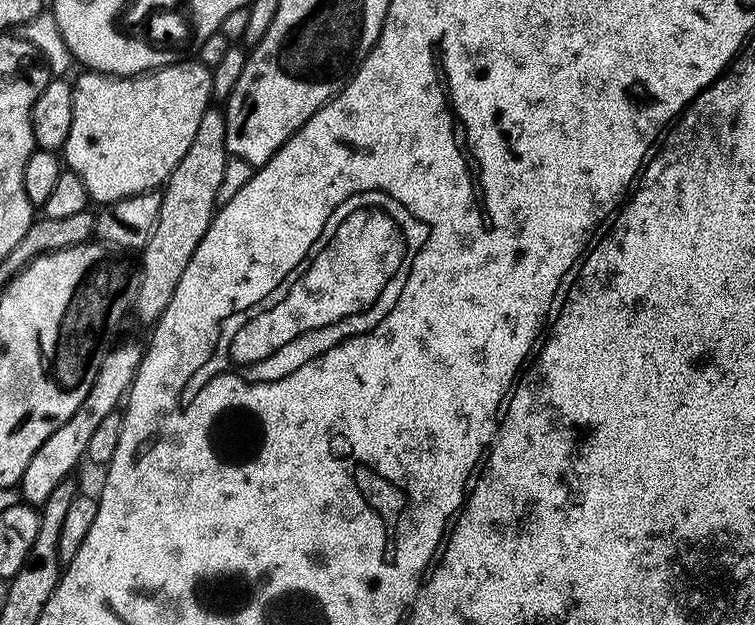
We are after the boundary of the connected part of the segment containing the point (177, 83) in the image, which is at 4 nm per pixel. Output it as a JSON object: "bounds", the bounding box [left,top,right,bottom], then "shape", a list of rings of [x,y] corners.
{"bounds":[62,62,212,205],"shape":[[[181,62],[179,64],[168,64],[165,68],[158,68],[138,76],[106,76],[103,72],[91,70],[81,71],[80,77],[75,77],[72,85],[74,94],[74,122],[70,122],[70,138],[66,138],[62,149],[62,160],[67,171],[78,174],[82,182],[86,182],[86,190],[97,205],[112,204],[115,200],[124,200],[127,196],[133,196],[139,192],[151,192],[159,189],[167,181],[168,176],[182,162],[182,154],[190,150],[190,142],[194,142],[194,134],[198,130],[198,122],[202,122],[202,114],[208,111],[212,94],[212,73],[199,62]]]}

